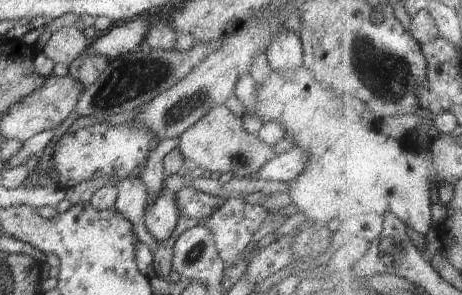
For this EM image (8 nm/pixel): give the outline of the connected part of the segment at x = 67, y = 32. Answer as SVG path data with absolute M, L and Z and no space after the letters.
M73 25L60 28L50 36L50 40L41 46L43 54L56 65L70 65L85 52L88 42L82 32L82 26Z

